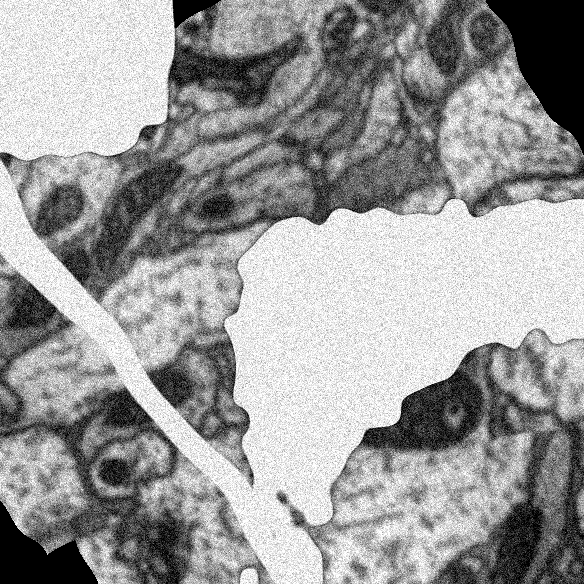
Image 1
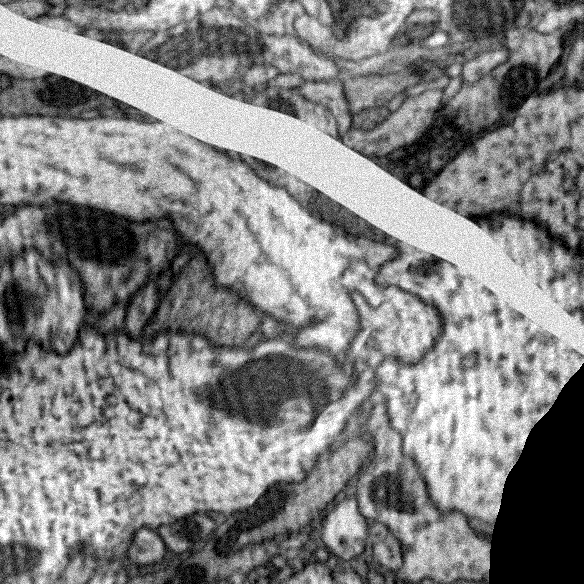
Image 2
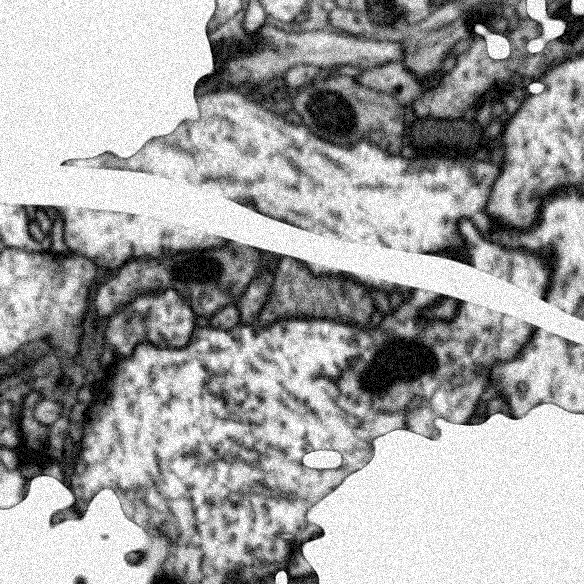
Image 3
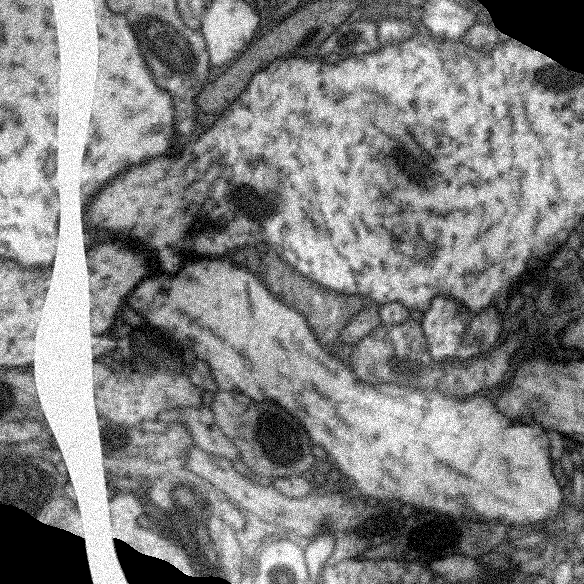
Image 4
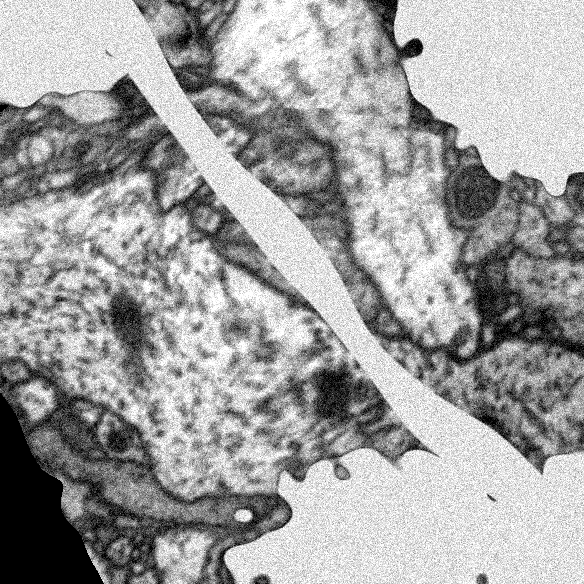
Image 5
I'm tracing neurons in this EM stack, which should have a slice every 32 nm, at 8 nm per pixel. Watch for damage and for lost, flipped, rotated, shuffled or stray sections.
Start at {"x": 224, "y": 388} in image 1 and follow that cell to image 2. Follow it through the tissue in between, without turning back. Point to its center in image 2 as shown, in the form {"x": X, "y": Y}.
{"x": 138, "y": 314}

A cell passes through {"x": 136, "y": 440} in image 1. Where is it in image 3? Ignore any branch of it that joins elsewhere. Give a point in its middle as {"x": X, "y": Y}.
{"x": 163, "y": 320}

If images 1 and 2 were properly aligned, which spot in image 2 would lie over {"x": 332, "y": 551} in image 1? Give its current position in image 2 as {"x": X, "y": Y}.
{"x": 85, "y": 472}

